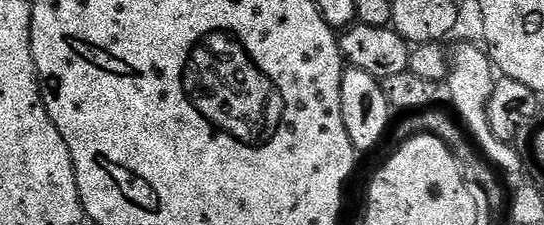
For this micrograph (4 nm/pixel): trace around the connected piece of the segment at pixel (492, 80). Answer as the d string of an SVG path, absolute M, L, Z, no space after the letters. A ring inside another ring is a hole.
M467 41L459 44L454 51L450 52L450 70L447 80L447 93L449 99L453 101L457 109L456 114L469 125L468 132L486 155L486 158L503 173L504 171L517 175L525 169L525 162L518 148L510 143L499 141L491 133L490 123L487 121L486 106L490 103L491 93L494 91L496 83L495 68L486 50ZM504 170L504 171L503 171Z

